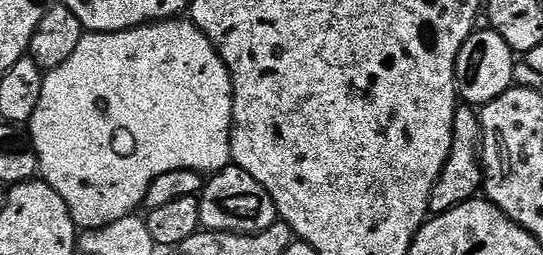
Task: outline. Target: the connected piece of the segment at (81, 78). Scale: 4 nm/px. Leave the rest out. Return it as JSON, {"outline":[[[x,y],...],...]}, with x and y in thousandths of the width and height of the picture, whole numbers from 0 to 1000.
{"outline":[[[339,67],[297,75],[291,90],[265,90],[238,122],[179,122],[158,129],[151,161],[144,161],[144,192],[129,239],[107,255],[107,271],[87,282],[77,333],[77,380],[70,380],[70,427],[63,427],[55,471],[59,498],[57,588],[66,596],[66,627],[74,639],[72,682],[79,714],[90,718],[122,788],[133,824],[133,859],[142,894],[164,898],[203,882],[221,855],[241,847],[263,800],[276,725],[291,694],[322,671],[366,671],[396,678],[411,671],[427,639],[427,306],[409,239],[409,224],[361,94]]]}

